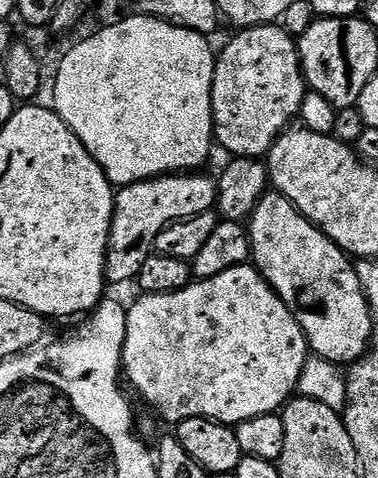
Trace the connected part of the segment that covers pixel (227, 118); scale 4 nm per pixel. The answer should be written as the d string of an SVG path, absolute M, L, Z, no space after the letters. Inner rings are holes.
M267 24L265 26L252 26L241 31L239 38L234 38L217 55L214 63L214 79L212 80L212 112L214 113L214 136L217 145L223 146L234 158L257 158L269 155L270 149L274 147L274 142L291 125L290 121L298 118L298 109L308 92L306 77L302 75L302 62L298 58L298 44L295 35L283 30L281 25Z

